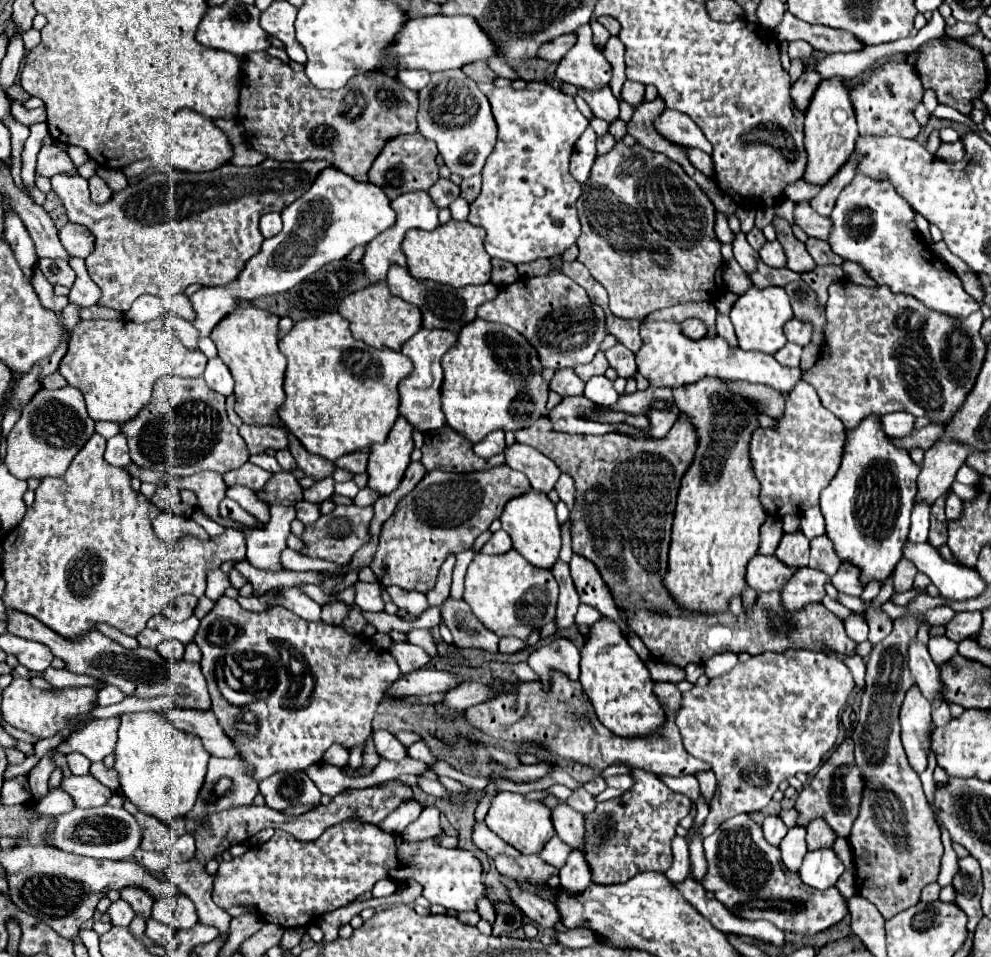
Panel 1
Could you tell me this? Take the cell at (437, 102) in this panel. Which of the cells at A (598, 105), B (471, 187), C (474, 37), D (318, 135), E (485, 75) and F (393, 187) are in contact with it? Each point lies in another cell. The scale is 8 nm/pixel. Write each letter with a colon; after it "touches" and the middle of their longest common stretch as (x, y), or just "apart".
A: apart
B: touches (472, 176)
C: touches (446, 69)
D: touches (417, 112)
E: touches (468, 76)
F: touches (429, 139)

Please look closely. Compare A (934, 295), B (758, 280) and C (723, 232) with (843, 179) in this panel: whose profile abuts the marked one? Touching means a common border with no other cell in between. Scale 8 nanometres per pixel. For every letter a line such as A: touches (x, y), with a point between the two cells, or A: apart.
A: touches (839, 193)
B: apart
C: apart

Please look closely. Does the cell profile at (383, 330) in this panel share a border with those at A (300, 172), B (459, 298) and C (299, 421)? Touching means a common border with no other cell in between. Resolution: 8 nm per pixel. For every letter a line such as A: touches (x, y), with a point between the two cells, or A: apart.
A: apart
B: touches (405, 300)
C: touches (364, 341)

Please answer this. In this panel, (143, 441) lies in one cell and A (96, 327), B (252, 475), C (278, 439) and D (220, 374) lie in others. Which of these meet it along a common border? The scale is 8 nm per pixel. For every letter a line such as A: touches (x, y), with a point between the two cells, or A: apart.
A: touches (151, 392)
B: touches (236, 468)
C: touches (243, 441)
D: touches (211, 389)

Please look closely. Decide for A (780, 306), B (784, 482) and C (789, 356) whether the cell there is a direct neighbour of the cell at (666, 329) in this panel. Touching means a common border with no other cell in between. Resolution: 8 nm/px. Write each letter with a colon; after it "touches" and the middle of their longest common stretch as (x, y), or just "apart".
A: touches (755, 350)
B: touches (794, 386)
C: touches (782, 364)

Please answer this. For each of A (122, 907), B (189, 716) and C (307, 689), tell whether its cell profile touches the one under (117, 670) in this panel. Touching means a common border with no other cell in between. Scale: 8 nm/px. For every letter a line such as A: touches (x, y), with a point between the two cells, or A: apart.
A: apart
B: touches (191, 709)
C: touches (207, 686)

